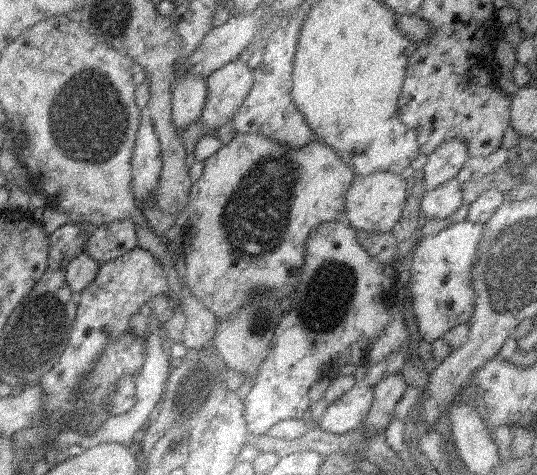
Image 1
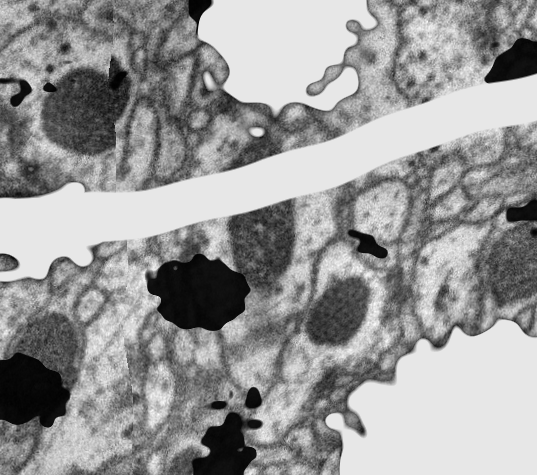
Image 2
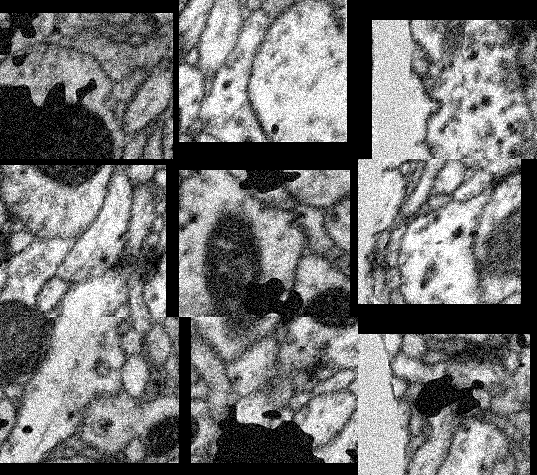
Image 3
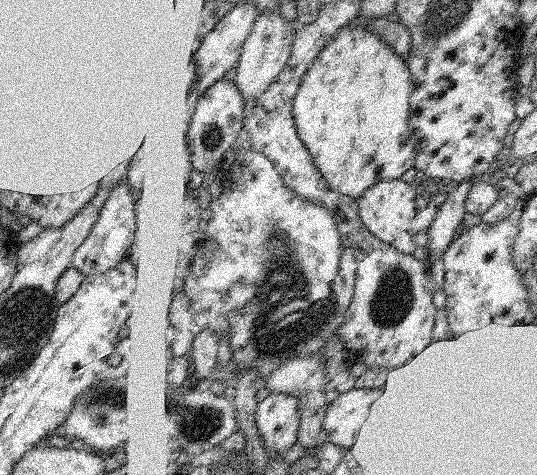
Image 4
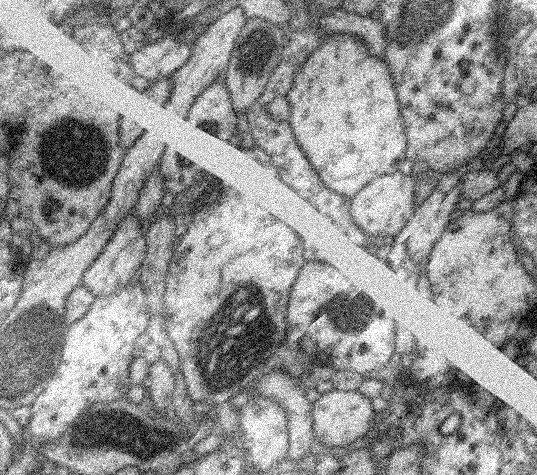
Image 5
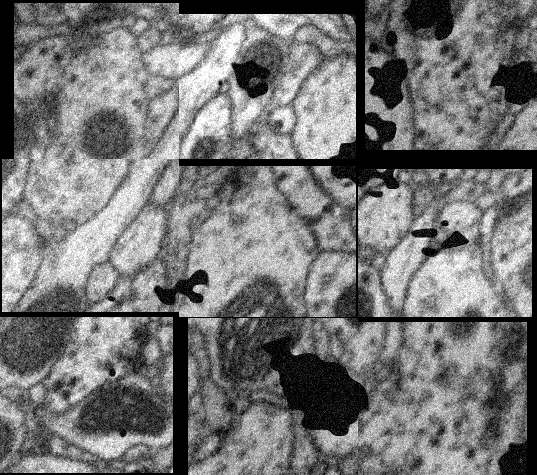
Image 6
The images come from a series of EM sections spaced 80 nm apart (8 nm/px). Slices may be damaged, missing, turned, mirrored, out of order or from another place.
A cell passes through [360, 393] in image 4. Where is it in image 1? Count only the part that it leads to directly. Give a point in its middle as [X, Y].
[347, 415]

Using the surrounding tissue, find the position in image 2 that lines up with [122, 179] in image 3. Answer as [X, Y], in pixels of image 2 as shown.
[147, 126]

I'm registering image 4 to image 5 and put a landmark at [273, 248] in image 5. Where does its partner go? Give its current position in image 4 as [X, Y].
[309, 237]

